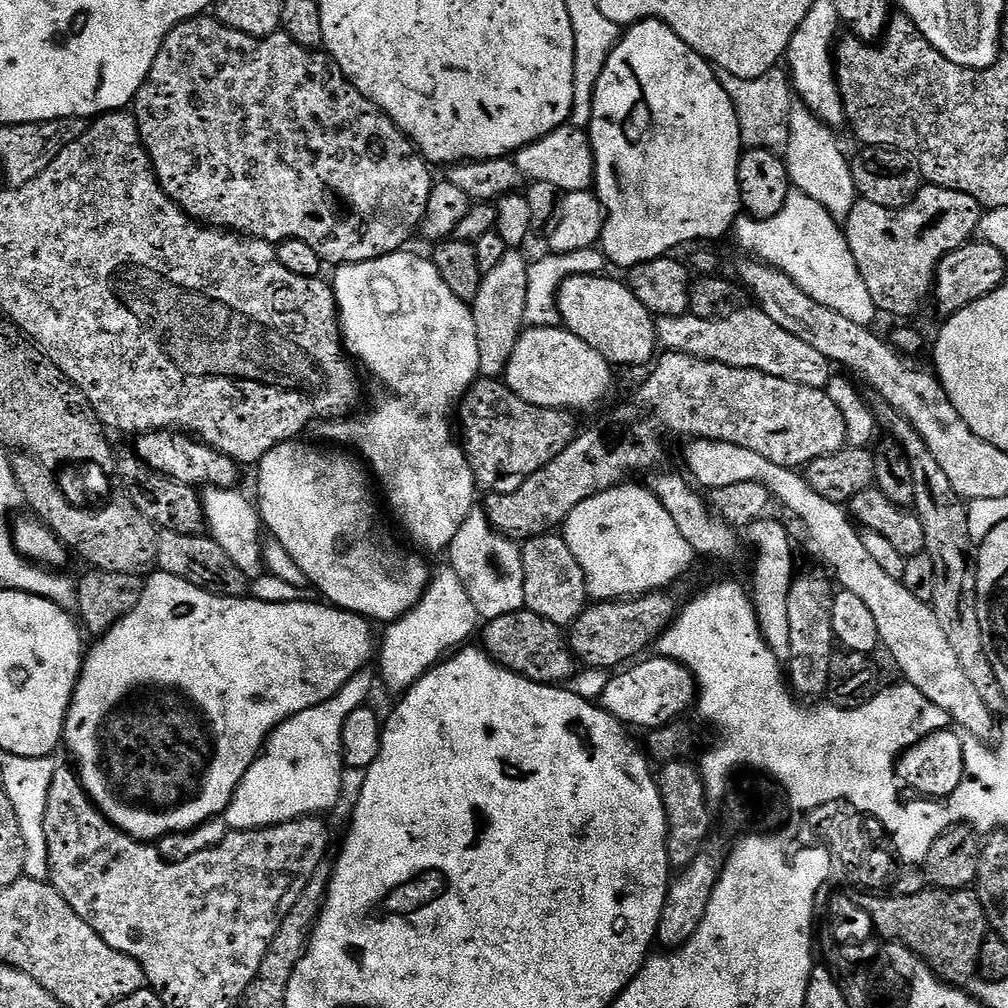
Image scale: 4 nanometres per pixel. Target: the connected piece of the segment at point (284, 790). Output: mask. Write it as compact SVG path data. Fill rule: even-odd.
M371 671L354 674L334 698L310 710L291 716L272 731L256 761L246 770L238 790L232 795L222 819L229 829L249 832L251 828L270 828L300 816L325 814L340 800L340 787L346 772L342 750L342 730L354 710L365 707L376 680Z

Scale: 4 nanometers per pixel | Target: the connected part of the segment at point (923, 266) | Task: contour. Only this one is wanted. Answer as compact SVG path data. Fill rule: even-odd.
M929 183L921 187L920 193L905 208L874 206L874 202L857 199L854 210L850 210L842 227L850 254L854 254L854 262L862 274L862 282L866 282L870 298L874 298L874 306L881 313L889 312L892 316L912 316L927 300L929 303L942 258L969 243L977 235L981 215L982 206L970 194Z

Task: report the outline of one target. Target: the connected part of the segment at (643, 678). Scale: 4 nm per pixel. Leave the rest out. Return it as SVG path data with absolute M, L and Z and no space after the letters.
M659 654L653 656L653 660L641 659L617 671L610 678L606 690L600 695L599 703L604 711L609 712L621 724L631 726L633 729L634 727L646 728L645 730L667 728L669 724L679 721L691 704L693 707L698 696L696 679L684 665L667 660Z

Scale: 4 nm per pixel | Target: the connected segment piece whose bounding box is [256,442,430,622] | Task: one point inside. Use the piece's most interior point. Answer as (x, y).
(318, 504)

